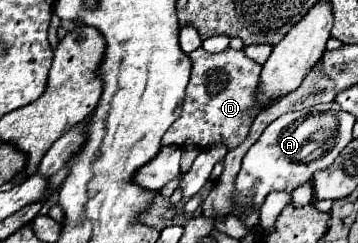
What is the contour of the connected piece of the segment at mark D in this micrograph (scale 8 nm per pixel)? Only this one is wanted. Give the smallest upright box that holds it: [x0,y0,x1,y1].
[162,47,272,149]

